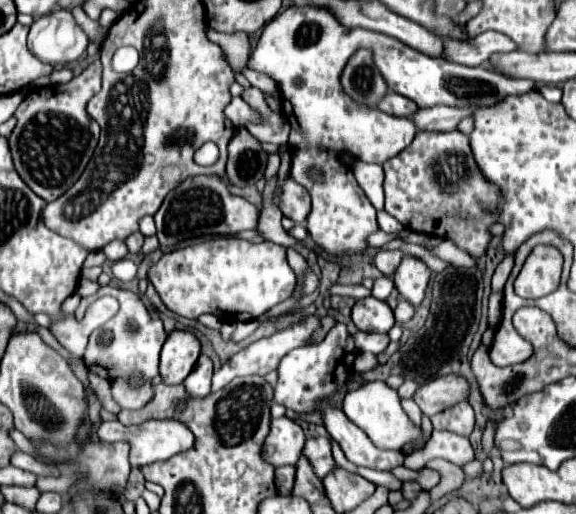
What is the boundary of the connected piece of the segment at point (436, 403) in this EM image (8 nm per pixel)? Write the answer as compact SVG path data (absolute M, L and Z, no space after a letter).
M443 375L443 377L435 377L429 383L421 385L415 391L415 403L419 405L419 409L423 411L423 415L433 417L441 411L445 411L447 407L455 405L455 401L461 401L467 397L467 381L463 377L455 377L455 375Z

